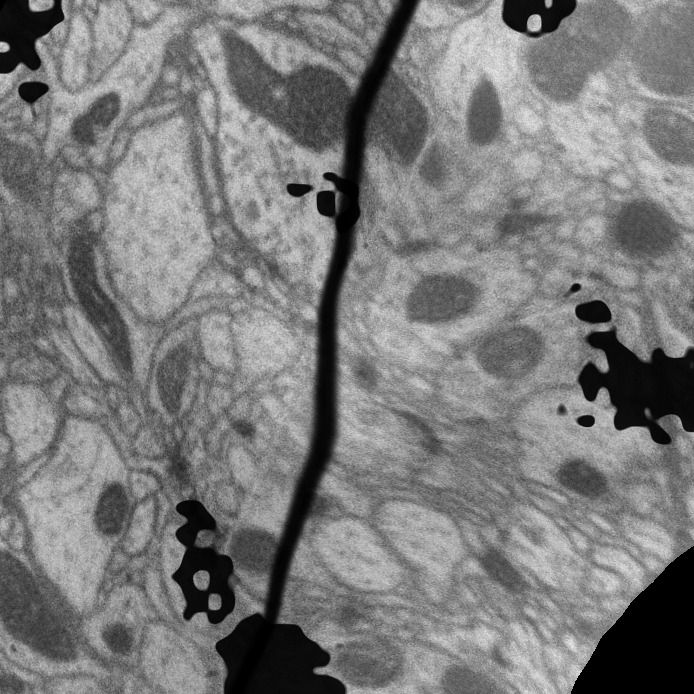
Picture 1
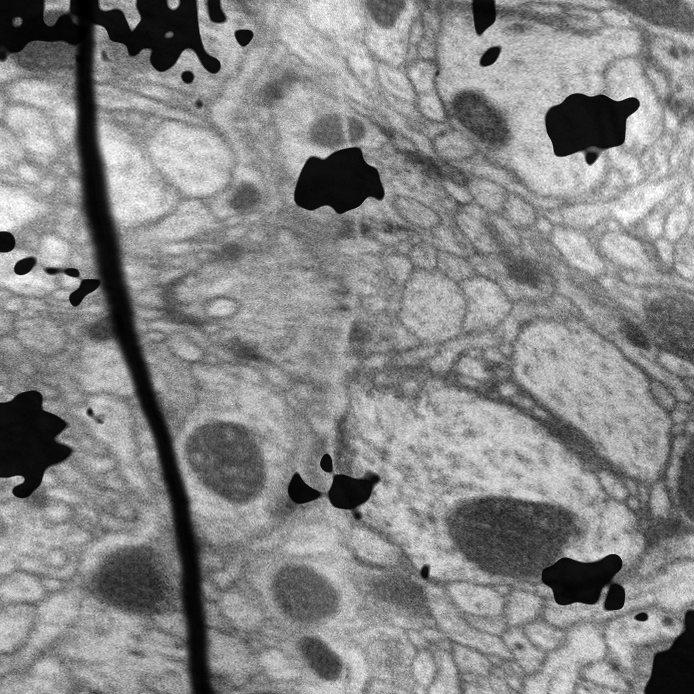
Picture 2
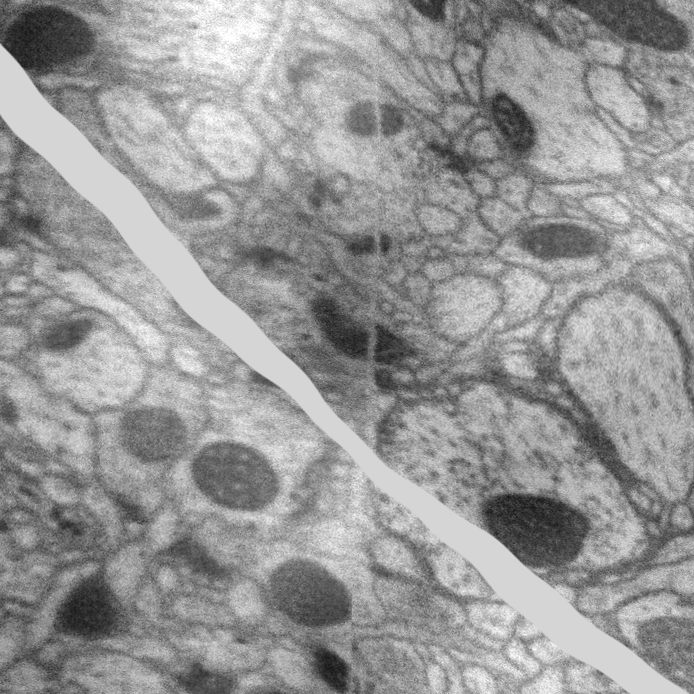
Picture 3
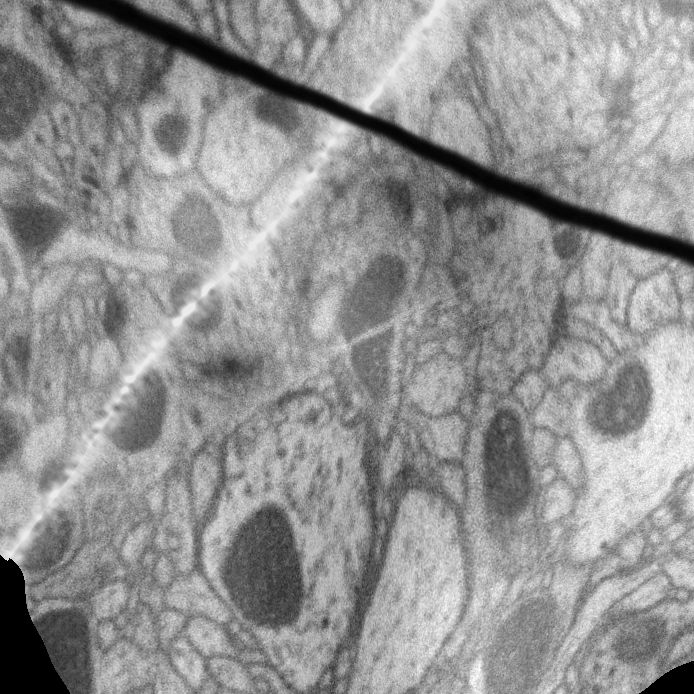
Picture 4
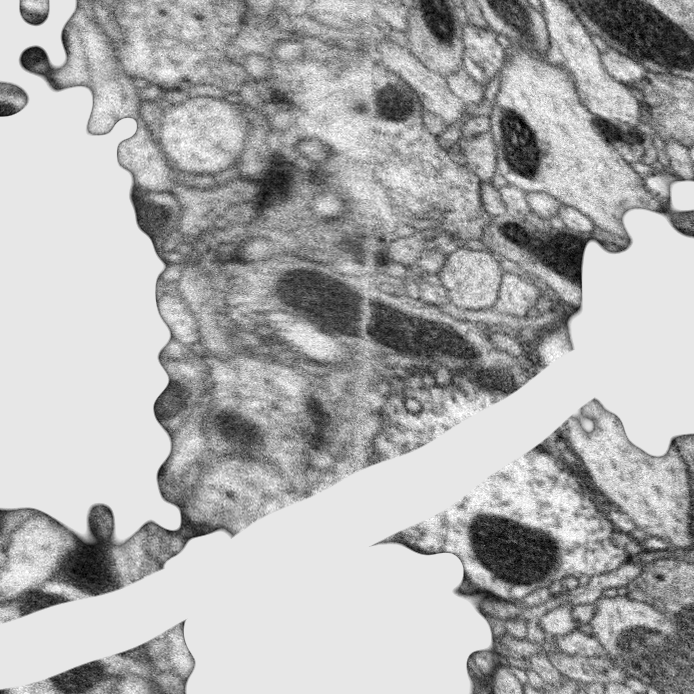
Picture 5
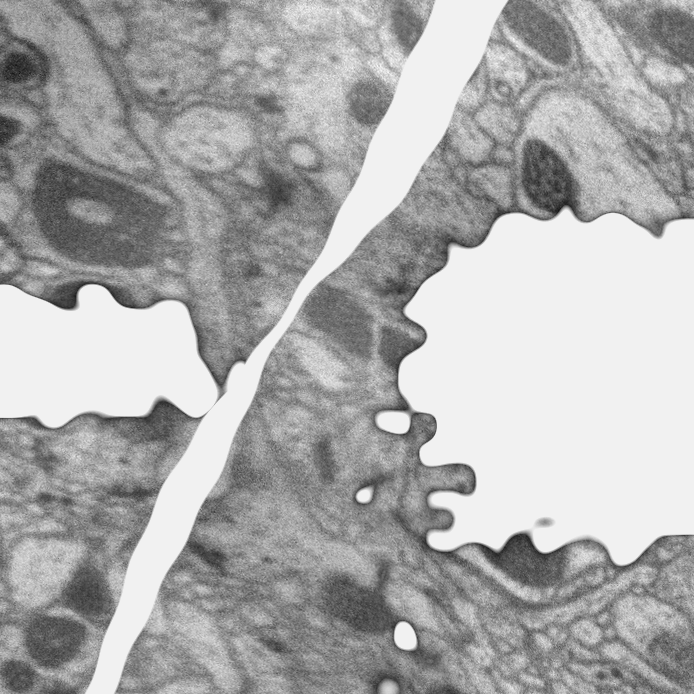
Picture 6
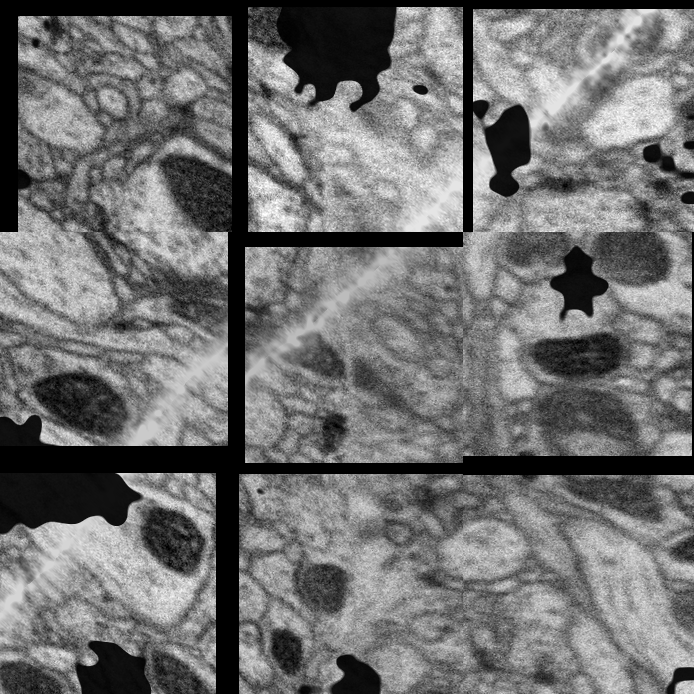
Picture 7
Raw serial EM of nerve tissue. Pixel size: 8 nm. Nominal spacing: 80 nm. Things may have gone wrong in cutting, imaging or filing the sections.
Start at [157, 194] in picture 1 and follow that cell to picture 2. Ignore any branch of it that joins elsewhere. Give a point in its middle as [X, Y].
[577, 372]

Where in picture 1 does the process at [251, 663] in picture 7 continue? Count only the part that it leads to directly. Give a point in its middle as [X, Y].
[139, 533]

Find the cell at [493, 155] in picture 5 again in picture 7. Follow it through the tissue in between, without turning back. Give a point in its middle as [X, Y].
[253, 538]

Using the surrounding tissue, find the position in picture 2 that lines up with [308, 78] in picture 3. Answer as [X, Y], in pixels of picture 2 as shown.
[282, 96]

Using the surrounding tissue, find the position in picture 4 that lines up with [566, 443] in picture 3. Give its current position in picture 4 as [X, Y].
[355, 553]

